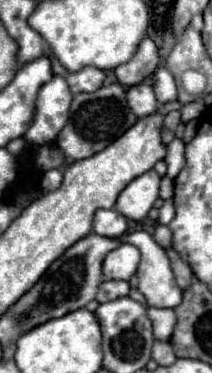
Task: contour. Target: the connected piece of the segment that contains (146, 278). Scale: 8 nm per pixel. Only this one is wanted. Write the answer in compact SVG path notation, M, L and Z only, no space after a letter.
M135 231L117 238L131 243L141 251L141 263L137 269L137 289L145 295L149 307L175 309L181 301L181 289L175 283L167 253L147 231Z

